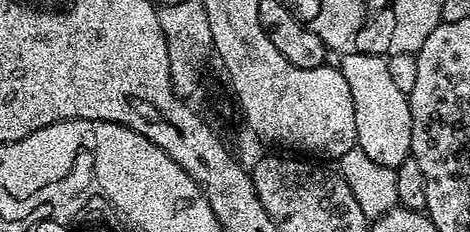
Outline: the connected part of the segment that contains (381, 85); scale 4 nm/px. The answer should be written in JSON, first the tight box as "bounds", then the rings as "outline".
{"bounds":[348,52,412,170],"outline":[[[358,52],[354,60],[355,72],[351,71],[348,79],[352,90],[352,106],[356,110],[357,147],[362,148],[372,162],[396,170],[400,162],[411,159],[412,110],[409,95],[392,83],[385,55]]]}

